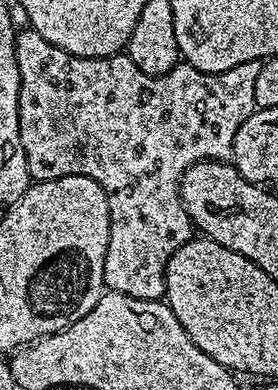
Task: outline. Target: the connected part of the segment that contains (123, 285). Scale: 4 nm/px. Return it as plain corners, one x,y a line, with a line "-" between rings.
25,27
17,34
17,62
21,75
21,90
19,91
19,135
23,143
23,151
27,159
29,175
33,181
50,181
67,175
83,175
87,179
95,179
99,187
107,195
109,204
109,242
105,256
105,288
106,290
122,293
135,299
144,301
160,301
165,295
165,268
169,260
188,241
194,240
195,226
185,204
181,199
181,180
185,172
199,161
228,162
233,155
233,144
239,127
257,109
255,103
255,85
259,79
262,62
248,61
234,69
222,73
204,73
188,63
179,63
170,73
162,77
152,77
139,67
127,55
112,57
76,57
59,47
55,43
47,43
43,35
39,35
32,27

